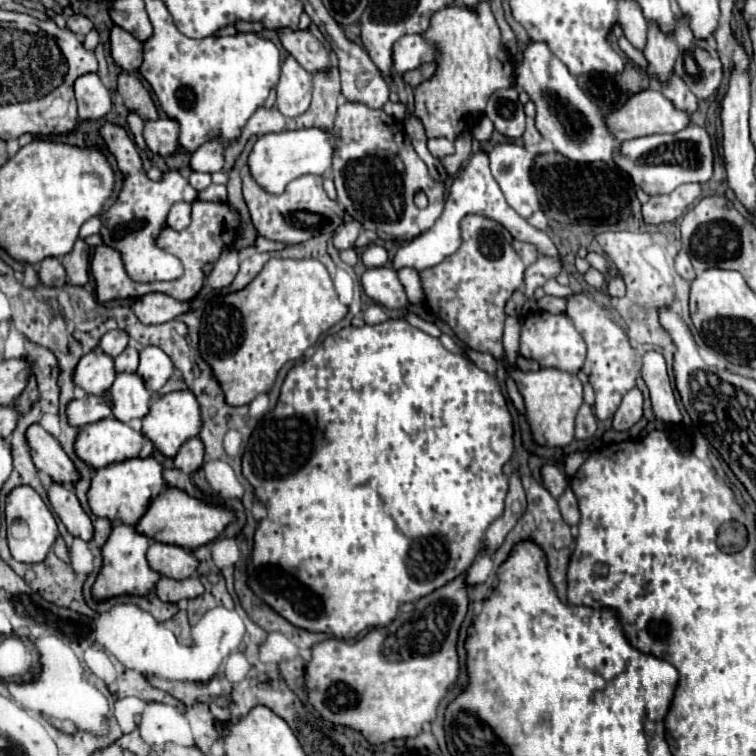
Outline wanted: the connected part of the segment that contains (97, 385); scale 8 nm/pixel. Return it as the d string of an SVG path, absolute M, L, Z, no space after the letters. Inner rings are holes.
M95 349L83 355L81 361L77 363L73 373L73 383L89 395L103 395L111 387L115 375L117 373L113 367L113 359Z

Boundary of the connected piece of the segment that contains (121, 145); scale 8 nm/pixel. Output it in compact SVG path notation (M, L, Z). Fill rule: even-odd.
M107 121L101 125L99 133L103 137L107 151L115 157L117 167L123 175L123 187L121 187L115 203L101 215L103 225L101 225L99 235L103 239L103 245L119 251L123 267L133 281L149 283L149 281L177 279L179 275L183 275L181 261L175 255L163 253L157 247L155 239L157 239L159 231L165 227L165 219L167 219L171 205L179 203L179 201L187 201L187 203L195 201L197 191L177 171L167 171L163 175L163 181L159 181L159 183L151 181L143 171L139 149L125 127Z

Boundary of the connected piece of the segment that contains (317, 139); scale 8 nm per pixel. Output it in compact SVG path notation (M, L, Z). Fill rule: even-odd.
M299 129L299 131L267 133L267 135L259 137L253 151L249 153L247 167L259 187L263 187L267 193L279 195L279 193L283 193L283 189L289 181L293 181L301 175L329 173L331 159L333 159L331 133L325 133L321 129Z

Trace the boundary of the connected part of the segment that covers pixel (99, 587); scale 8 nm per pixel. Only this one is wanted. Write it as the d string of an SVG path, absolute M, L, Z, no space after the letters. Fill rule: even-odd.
M133 525L113 527L107 543L103 545L103 567L91 587L93 601L103 603L103 601L119 597L119 595L139 595L141 597L141 595L147 595L149 591L153 591L161 575L157 571L151 571L151 567L147 563L145 553L147 553L149 545L151 545L151 541L145 535L139 535Z

